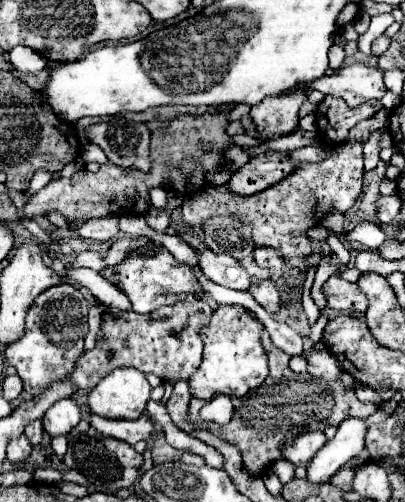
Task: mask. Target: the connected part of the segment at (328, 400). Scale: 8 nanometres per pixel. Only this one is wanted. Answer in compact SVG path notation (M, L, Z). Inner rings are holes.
M264 332L262 336L264 348L268 350L268 362L270 362L270 374L268 380L264 380L264 394L248 394L242 398L232 398L234 402L234 416L228 424L218 426L218 424L208 424L202 422L200 418L190 418L194 428L210 428L214 434L218 434L222 440L228 440L228 444L236 446L242 454L244 468L252 476L260 476L264 468L268 470L276 460L282 458L282 446L286 442L292 442L296 436L304 432L304 428L320 428L326 430L328 426L340 426L344 418L350 414L358 418L368 418L374 414L378 408L374 404L364 404L354 396L354 388L346 388L340 384L340 380L326 384L320 382L308 372L296 374L290 370L288 362L290 356L278 350L268 334ZM336 396L352 396L348 398L336 398Z

